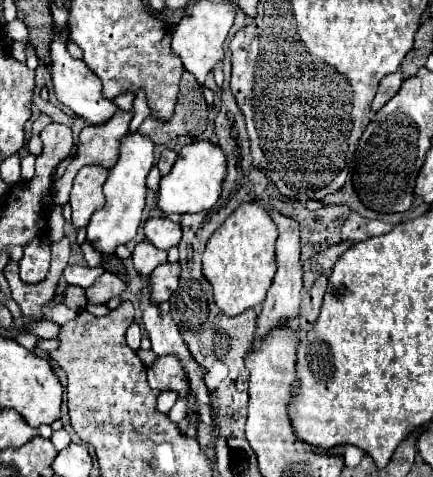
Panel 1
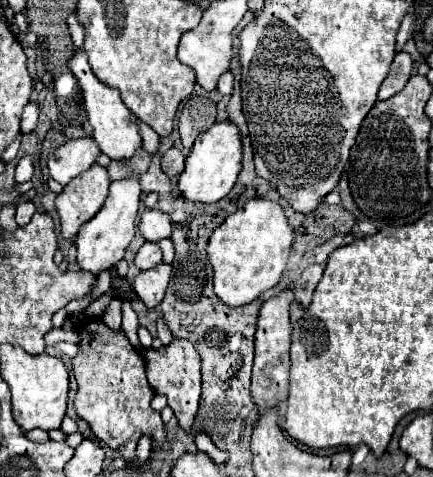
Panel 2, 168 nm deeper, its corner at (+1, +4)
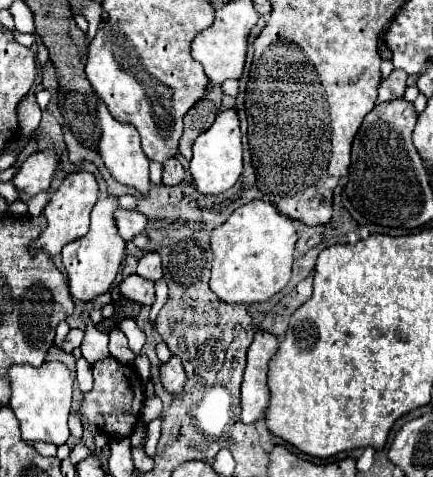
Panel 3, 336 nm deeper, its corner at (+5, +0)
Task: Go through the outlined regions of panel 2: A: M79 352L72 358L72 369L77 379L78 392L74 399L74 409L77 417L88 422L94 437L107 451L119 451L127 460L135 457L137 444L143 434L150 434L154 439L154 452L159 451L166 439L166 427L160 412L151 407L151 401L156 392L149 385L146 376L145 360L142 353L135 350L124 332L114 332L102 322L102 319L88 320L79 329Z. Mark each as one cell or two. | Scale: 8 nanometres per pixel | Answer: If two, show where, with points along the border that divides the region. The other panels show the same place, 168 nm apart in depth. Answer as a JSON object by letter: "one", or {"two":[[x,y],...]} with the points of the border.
{"A":"one"}

